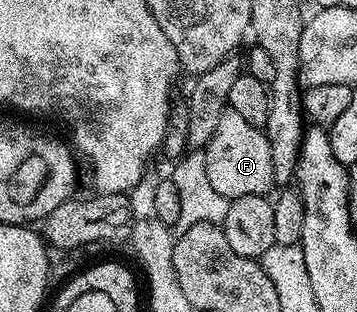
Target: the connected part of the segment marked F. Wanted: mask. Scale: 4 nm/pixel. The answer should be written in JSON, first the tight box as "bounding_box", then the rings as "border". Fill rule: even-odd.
{"bounding_box":[203,107,274,201],"border":[[[231,107],[226,108],[215,134],[203,149],[207,164],[207,179],[215,189],[215,194],[232,201],[244,195],[259,195],[274,191],[273,171],[271,170],[271,148],[262,129],[251,126],[243,114],[235,114]]]}

